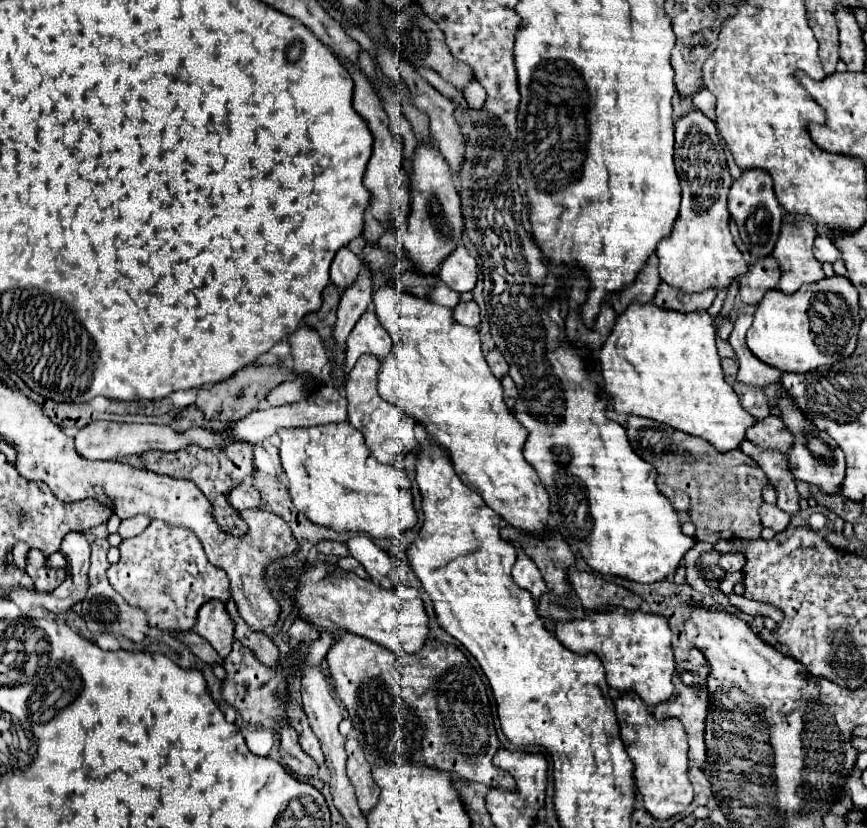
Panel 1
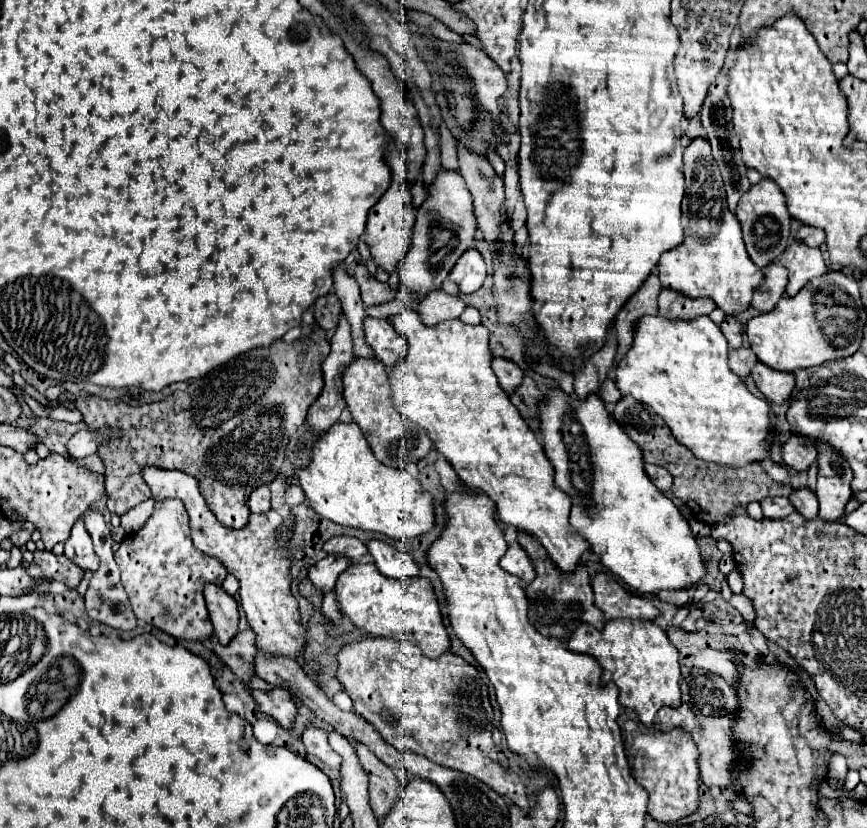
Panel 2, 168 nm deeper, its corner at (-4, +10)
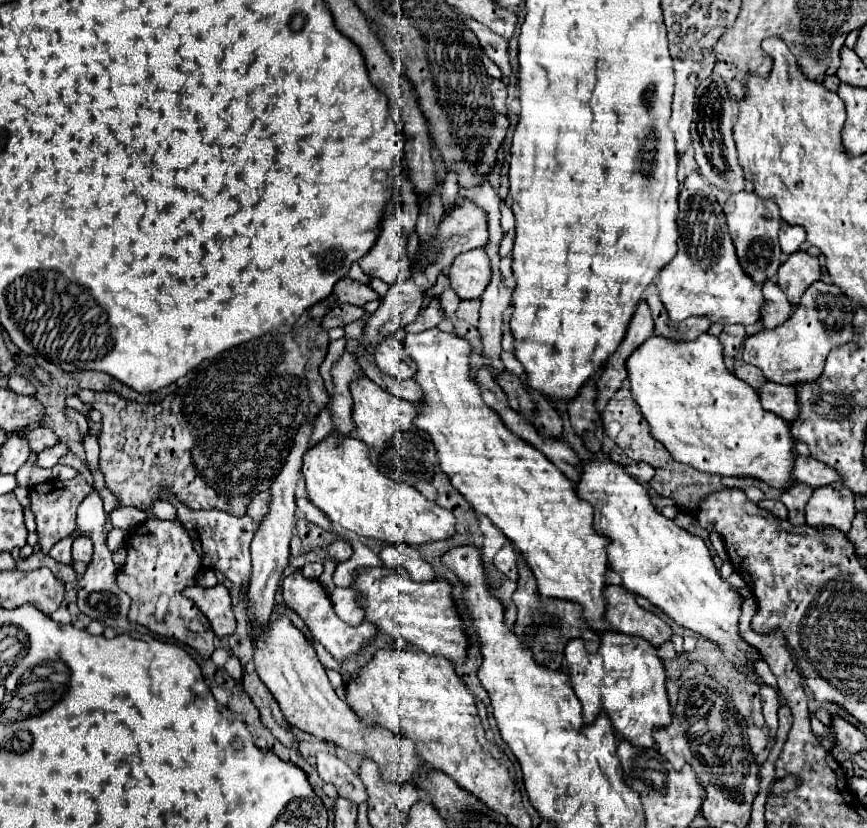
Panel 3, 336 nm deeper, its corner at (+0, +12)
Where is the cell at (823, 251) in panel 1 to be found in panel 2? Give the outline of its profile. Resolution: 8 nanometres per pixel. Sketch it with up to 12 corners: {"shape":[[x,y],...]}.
{"shape":[[803,225],[795,239],[809,247],[821,247],[825,233],[817,227]]}

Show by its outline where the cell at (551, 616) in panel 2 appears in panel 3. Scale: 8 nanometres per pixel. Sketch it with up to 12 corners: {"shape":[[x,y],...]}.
{"shape":[[519,561],[513,633],[533,659],[563,671],[569,639],[599,649],[581,607],[541,599]]}

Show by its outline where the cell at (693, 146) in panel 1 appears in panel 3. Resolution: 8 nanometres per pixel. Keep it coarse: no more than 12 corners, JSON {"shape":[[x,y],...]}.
{"shape":[[711,187],[679,195],[679,251],[655,285],[673,321],[751,325],[741,269]]}

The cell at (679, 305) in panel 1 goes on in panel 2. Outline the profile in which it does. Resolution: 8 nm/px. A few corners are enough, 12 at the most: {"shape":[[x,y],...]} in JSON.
{"shape":[[661,289],[659,315],[695,319],[709,315],[709,297],[689,299],[673,289]]}

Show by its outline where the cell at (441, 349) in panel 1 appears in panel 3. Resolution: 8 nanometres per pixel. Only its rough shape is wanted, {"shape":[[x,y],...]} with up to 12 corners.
{"shape":[[407,335],[415,425],[541,597],[609,627],[593,507],[483,403],[469,343]]}

